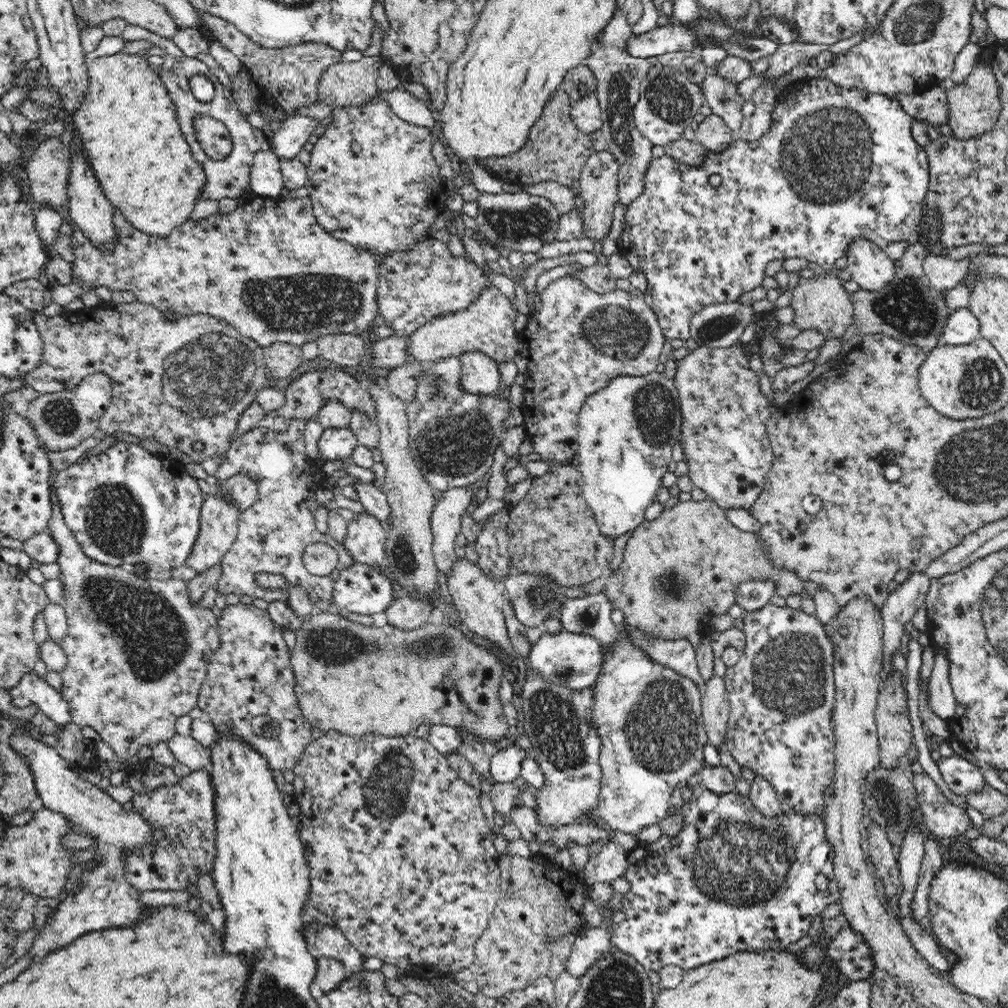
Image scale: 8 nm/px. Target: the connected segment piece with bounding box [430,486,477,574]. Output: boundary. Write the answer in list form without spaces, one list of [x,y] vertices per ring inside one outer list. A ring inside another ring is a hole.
[[[477,486],[472,489],[452,488],[446,490],[440,501],[434,505],[430,516],[433,534],[432,556],[440,572],[448,574],[456,562],[456,542],[461,538],[462,515],[472,507],[472,497]]]

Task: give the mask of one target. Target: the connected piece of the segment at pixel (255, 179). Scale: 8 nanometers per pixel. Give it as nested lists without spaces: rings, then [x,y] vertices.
[[[261,150],[251,166],[250,193],[260,197],[280,197],[283,188],[280,158],[274,151]]]

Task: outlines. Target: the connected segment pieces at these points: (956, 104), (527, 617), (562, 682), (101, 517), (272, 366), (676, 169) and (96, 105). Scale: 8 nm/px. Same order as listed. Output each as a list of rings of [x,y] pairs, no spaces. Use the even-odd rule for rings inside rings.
[[[980,54],[974,61],[976,64],[972,68],[972,74],[962,84],[956,84],[946,90],[946,102],[949,108],[947,124],[952,128],[953,136],[960,140],[970,140],[988,132],[996,124],[1001,111],[1000,87],[992,69],[983,65]]]
[[[513,571],[503,582],[516,618],[527,628],[541,627],[546,618],[560,616],[561,608],[566,601],[567,588],[554,583],[548,575],[530,575],[528,572],[516,574]]]
[[[565,629],[555,635],[544,632],[531,646],[528,668],[557,686],[574,690],[586,689],[594,686],[602,670],[603,648],[597,638],[589,634],[568,632]]]
[[[116,440],[97,456],[82,456],[78,462],[55,474],[52,485],[64,522],[87,557],[118,567],[144,565],[153,575],[181,566],[191,555],[199,535],[200,510],[205,500],[196,481],[174,458],[152,455],[141,444]]]
[[[275,342],[270,347],[262,347],[261,351],[265,366],[269,368],[274,381],[288,378],[305,360],[300,346],[285,342]]]
[[[814,77],[801,80],[792,85],[786,96],[776,104],[772,112],[772,126],[770,132],[758,138],[747,141],[734,137],[728,148],[720,152],[706,152],[704,162],[698,165],[687,165],[675,161],[668,156],[665,147],[653,146],[653,157],[647,173],[644,175],[644,190],[625,208],[626,225],[622,240],[619,243],[620,255],[631,262],[634,267],[646,275],[647,289],[652,296],[652,308],[656,313],[659,325],[666,338],[688,340],[690,338],[690,320],[696,312],[708,304],[736,301],[740,296],[755,289],[760,289],[766,278],[766,264],[780,258],[806,258],[810,262],[818,263],[822,269],[833,269],[834,262],[846,255],[850,244],[857,237],[864,237],[870,243],[885,249],[889,244],[915,239],[920,230],[923,210],[925,210],[925,196],[929,184],[929,162],[925,151],[912,137],[912,119],[903,106],[893,97],[883,94],[868,93],[864,89],[842,88],[830,79]],[[712,174],[718,174],[722,182],[718,187],[708,183]]]
[[[116,53],[111,56],[100,56],[94,58],[90,64],[87,65],[88,69],[88,88],[84,93],[80,106],[71,114],[71,126],[75,136],[82,140],[81,152],[88,158],[90,166],[96,178],[104,190],[104,194],[111,200],[112,207],[118,210],[120,215],[124,215],[124,219],[132,224],[138,231],[144,232],[148,235],[156,237],[164,237],[170,235],[174,229],[182,224],[185,224],[194,210],[195,203],[200,199],[201,190],[204,188],[206,175],[202,165],[196,162],[193,157],[191,148],[184,138],[182,131],[178,128],[178,120],[176,120],[176,109],[172,102],[171,96],[168,94],[167,88],[164,86],[162,79],[156,69],[152,68],[143,56],[138,54],[128,55],[123,53]]]

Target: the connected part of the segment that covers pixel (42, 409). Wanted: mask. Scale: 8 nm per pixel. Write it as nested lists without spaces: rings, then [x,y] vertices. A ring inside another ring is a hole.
[[[104,373],[94,374],[74,389],[48,394],[40,393],[30,401],[27,417],[36,429],[40,441],[52,452],[62,452],[78,446],[84,439],[99,436],[99,420],[112,402],[112,379]],[[98,387],[98,394],[94,390]]]

